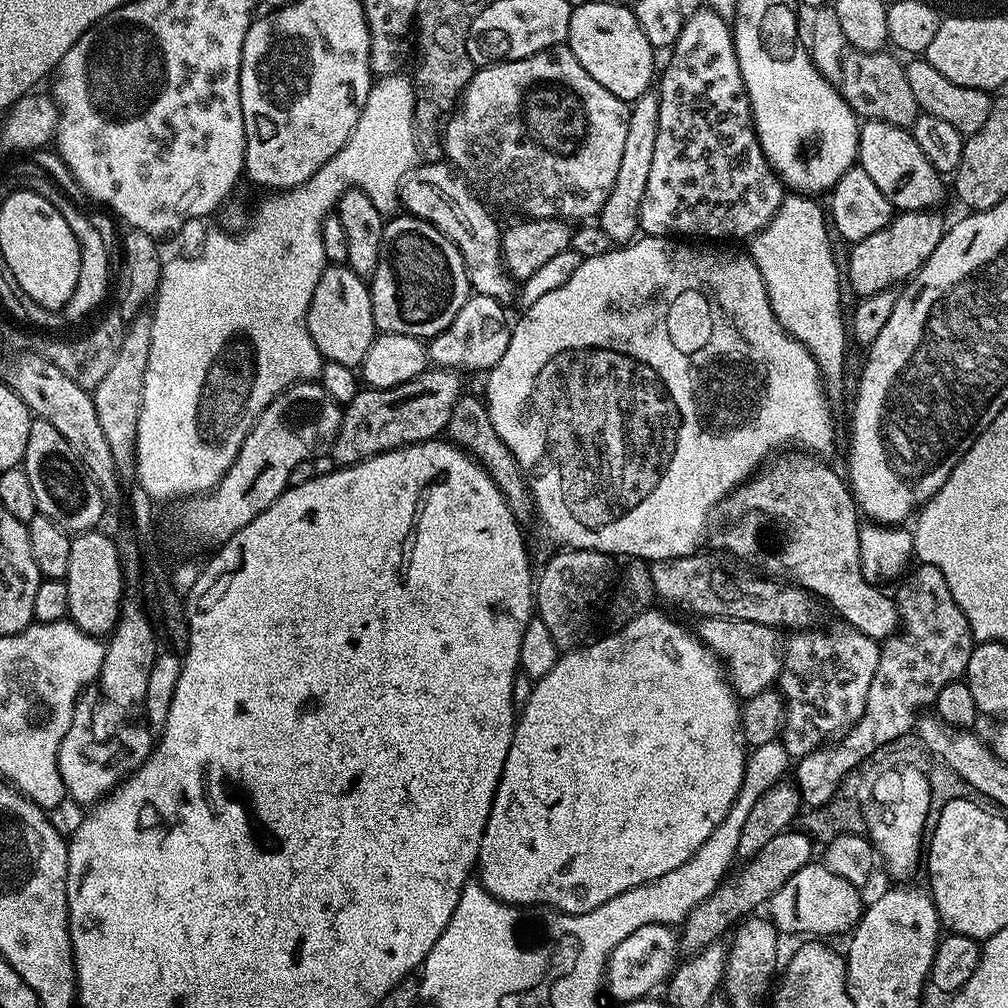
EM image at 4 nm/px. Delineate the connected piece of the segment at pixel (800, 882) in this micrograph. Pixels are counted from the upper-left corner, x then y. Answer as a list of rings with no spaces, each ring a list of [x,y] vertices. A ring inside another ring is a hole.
[[[822,862],[802,866],[778,894],[774,894],[766,905],[767,915],[776,926],[777,933],[793,932],[804,938],[828,938],[839,932],[851,933],[864,915],[865,901],[860,901],[861,889],[855,888],[846,878],[838,878]],[[769,912],[769,913],[768,913]]]

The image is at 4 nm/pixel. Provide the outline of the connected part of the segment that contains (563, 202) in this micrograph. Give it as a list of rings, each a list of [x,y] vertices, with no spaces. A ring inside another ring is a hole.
[[[567,46],[521,60],[492,62],[473,71],[454,111],[447,117],[442,128],[444,155],[447,163],[473,189],[479,190],[489,205],[521,212],[524,218],[560,217],[567,222],[584,222],[589,219],[587,216],[599,217],[610,190],[614,190],[626,143],[628,109],[625,101],[610,94],[606,86],[598,86],[582,70],[582,62],[574,58]]]

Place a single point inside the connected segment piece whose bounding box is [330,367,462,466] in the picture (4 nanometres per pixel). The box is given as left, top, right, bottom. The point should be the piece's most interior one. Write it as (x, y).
(377, 420)

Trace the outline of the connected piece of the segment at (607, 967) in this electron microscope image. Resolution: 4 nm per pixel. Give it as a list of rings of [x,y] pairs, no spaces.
[[[647,924],[638,926],[630,938],[622,938],[604,965],[606,992],[617,1002],[642,1000],[653,995],[656,987],[663,985],[671,977],[678,963],[678,936],[669,925]]]

